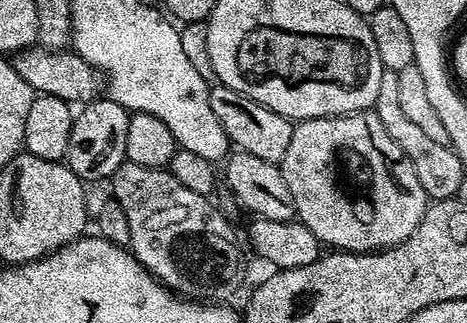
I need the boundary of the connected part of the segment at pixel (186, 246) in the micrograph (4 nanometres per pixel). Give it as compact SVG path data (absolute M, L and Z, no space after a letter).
M125 161L114 171L109 184L112 198L121 205L129 222L130 252L157 281L186 299L207 303L230 300L241 281L241 253L230 223L206 194L188 190L166 168L142 167L130 161Z

